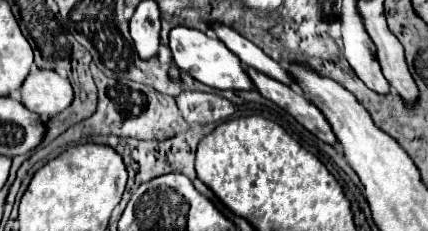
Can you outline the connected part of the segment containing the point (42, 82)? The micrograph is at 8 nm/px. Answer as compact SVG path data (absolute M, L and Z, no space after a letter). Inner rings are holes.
M35 69L21 85L23 105L29 111L39 113L43 121L65 111L71 105L71 99L73 87L69 79L61 77L53 69Z

